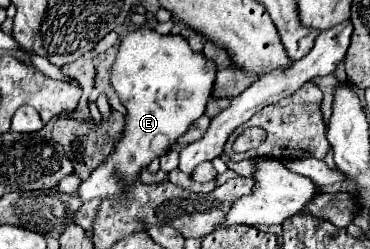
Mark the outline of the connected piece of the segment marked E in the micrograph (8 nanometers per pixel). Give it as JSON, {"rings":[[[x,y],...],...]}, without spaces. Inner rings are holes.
{"rings":[[[144,26],[128,32],[120,40],[116,60],[110,66],[110,84],[128,108],[126,132],[102,168],[96,168],[96,172],[78,186],[76,196],[84,202],[92,198],[102,200],[106,196],[120,196],[126,184],[138,180],[142,168],[146,168],[154,158],[164,156],[174,146],[176,138],[204,114],[206,104],[212,98],[214,78],[216,64],[202,54],[192,52],[182,36],[162,36]],[[116,176],[122,178],[116,182]]]}

